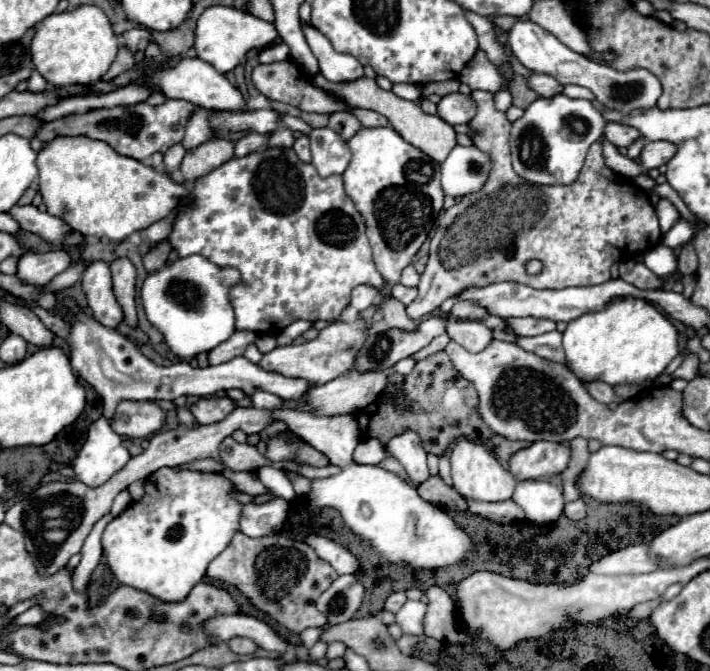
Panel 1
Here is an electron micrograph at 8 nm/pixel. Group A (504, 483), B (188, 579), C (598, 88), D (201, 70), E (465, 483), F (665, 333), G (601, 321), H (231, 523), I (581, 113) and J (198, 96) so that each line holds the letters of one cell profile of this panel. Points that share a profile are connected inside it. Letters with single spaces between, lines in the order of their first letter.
A E
B H
C
D J
F G
I

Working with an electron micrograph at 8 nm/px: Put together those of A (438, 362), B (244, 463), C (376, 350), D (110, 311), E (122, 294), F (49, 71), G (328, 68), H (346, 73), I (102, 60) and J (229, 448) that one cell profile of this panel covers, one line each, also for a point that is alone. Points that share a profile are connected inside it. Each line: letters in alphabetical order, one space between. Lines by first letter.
A
B J
C
D
E
F I
G H

